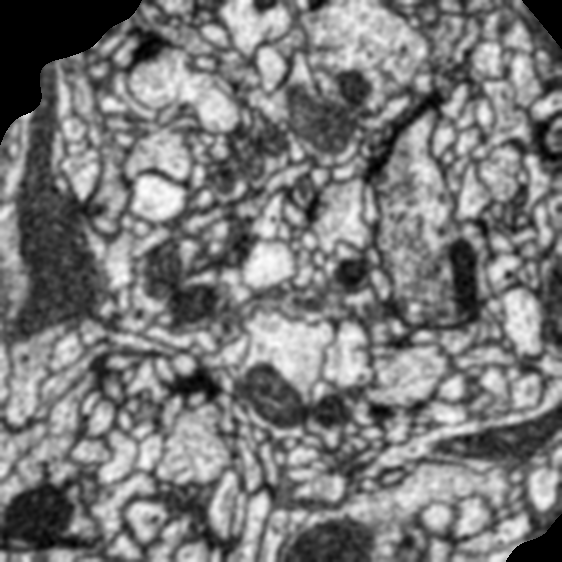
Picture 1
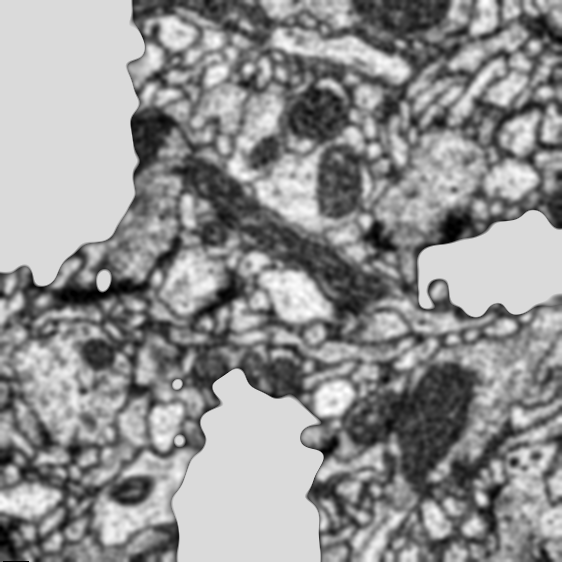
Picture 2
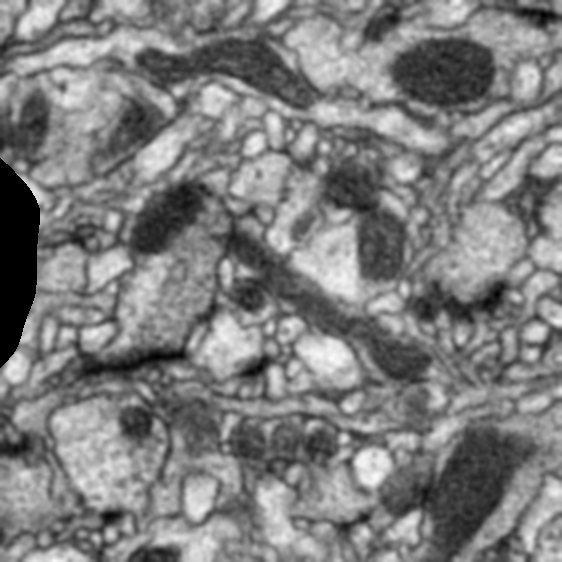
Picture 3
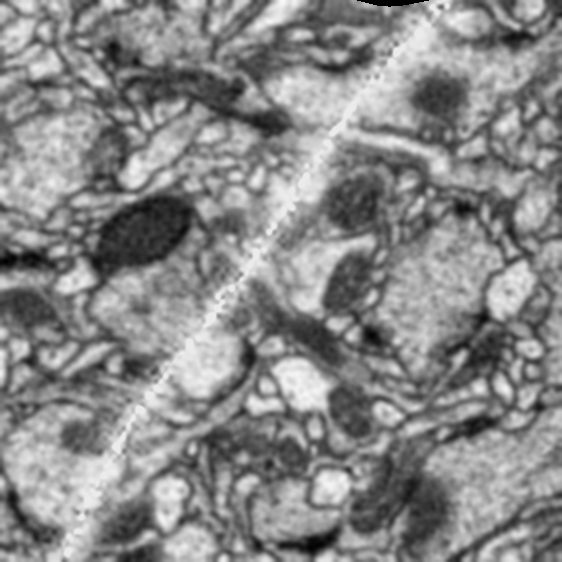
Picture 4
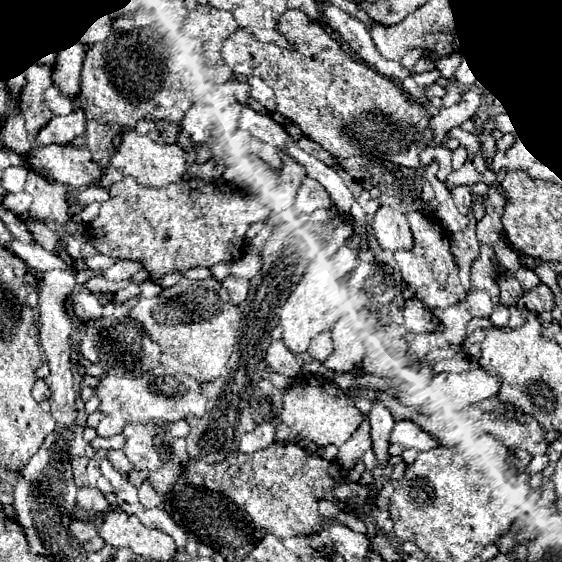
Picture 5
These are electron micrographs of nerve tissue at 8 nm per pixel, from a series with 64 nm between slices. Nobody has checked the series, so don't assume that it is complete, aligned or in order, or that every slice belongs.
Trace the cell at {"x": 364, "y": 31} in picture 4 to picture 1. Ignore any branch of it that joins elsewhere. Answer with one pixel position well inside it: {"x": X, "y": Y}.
{"x": 506, "y": 531}

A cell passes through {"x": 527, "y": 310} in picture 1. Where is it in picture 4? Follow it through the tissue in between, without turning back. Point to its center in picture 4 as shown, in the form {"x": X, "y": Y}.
{"x": 163, "y": 148}

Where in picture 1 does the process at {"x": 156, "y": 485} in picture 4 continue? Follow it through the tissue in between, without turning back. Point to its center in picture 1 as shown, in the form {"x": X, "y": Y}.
{"x": 272, "y": 67}

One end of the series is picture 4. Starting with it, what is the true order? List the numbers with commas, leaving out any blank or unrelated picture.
4, 5, 2, 3, 1

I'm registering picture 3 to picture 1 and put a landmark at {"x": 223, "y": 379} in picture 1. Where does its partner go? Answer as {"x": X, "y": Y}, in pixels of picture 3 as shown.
{"x": 417, "y": 286}

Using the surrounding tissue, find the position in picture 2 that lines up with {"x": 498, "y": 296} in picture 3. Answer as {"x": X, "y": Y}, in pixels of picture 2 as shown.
{"x": 459, "y": 225}

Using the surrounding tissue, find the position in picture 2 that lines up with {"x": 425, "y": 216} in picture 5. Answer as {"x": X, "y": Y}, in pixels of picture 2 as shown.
{"x": 333, "y": 438}

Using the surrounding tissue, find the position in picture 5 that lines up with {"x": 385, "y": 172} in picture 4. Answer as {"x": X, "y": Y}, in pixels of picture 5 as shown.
{"x": 78, "y": 327}

